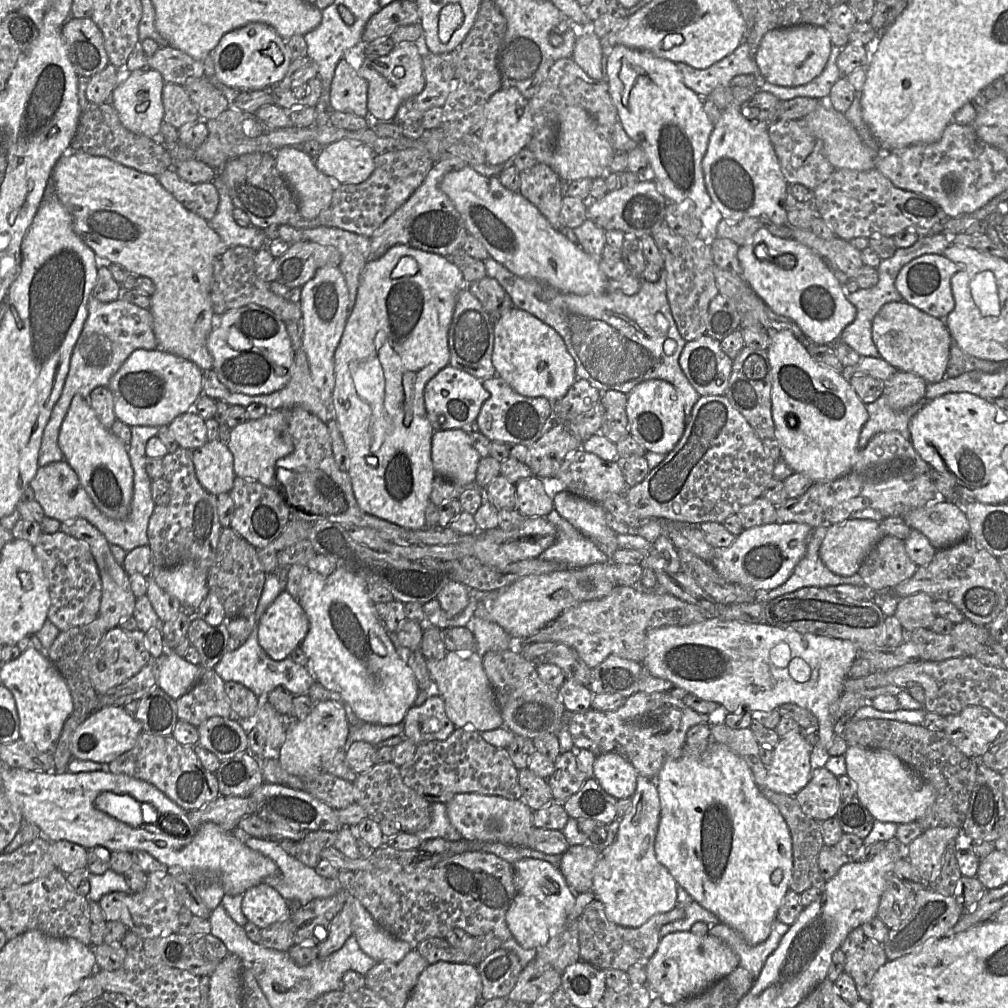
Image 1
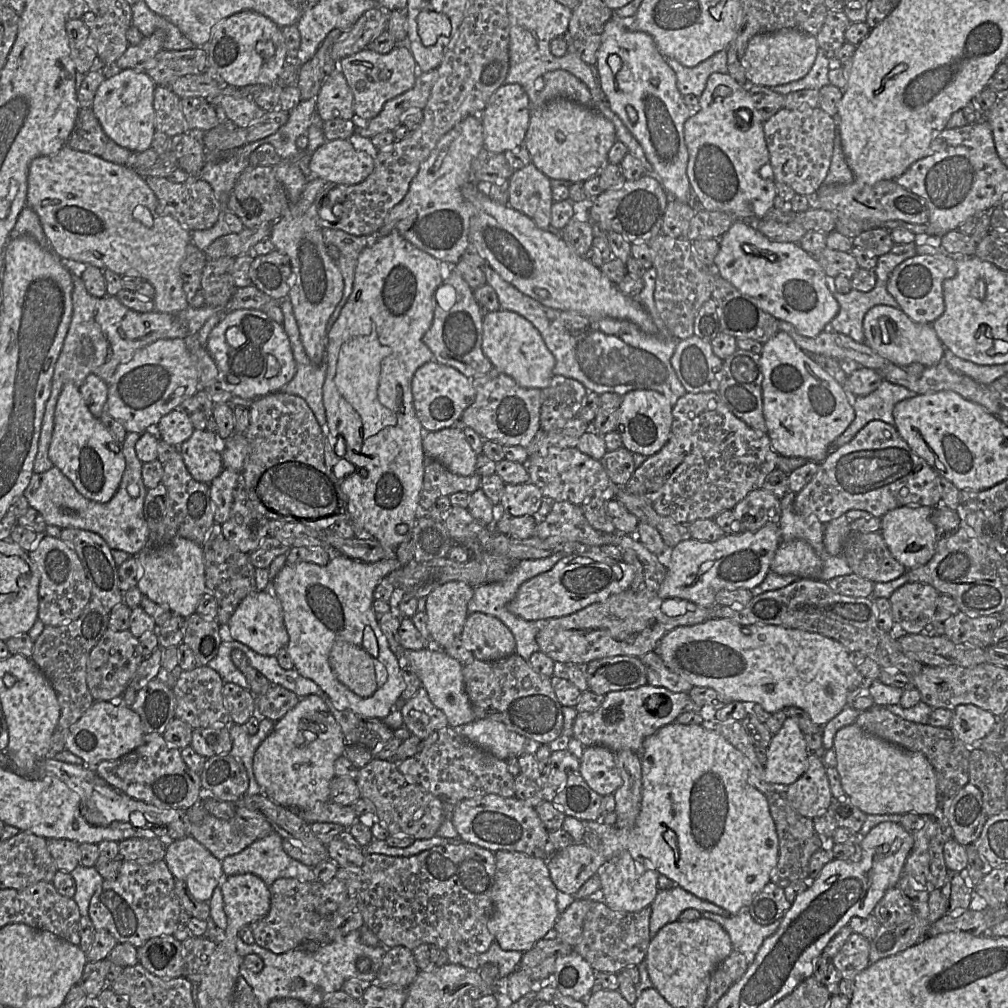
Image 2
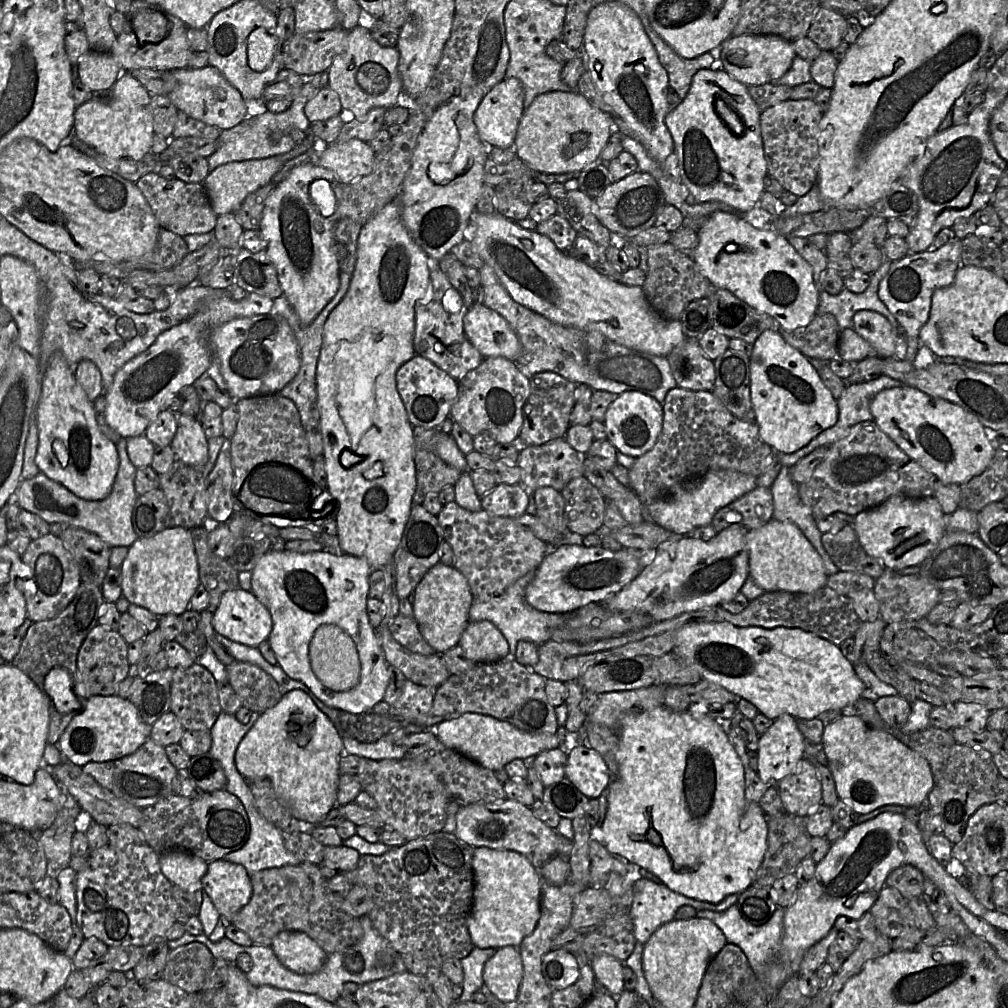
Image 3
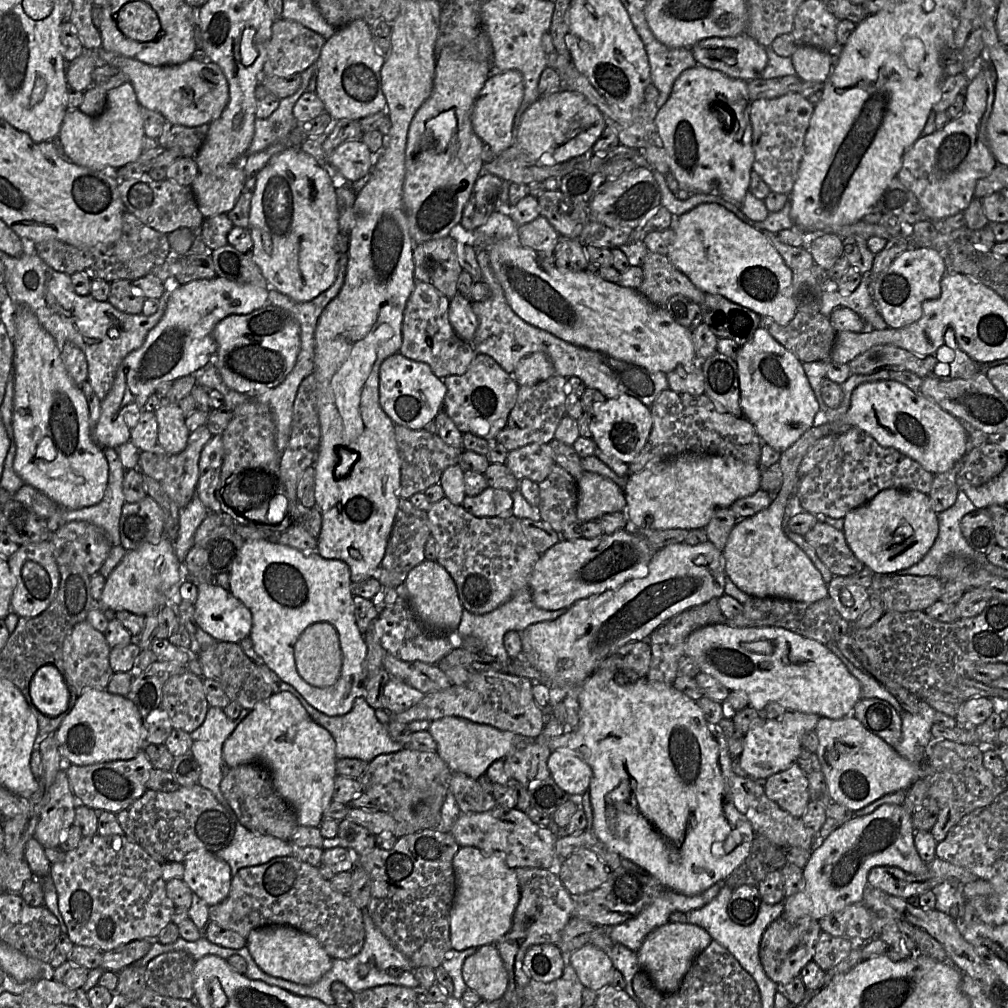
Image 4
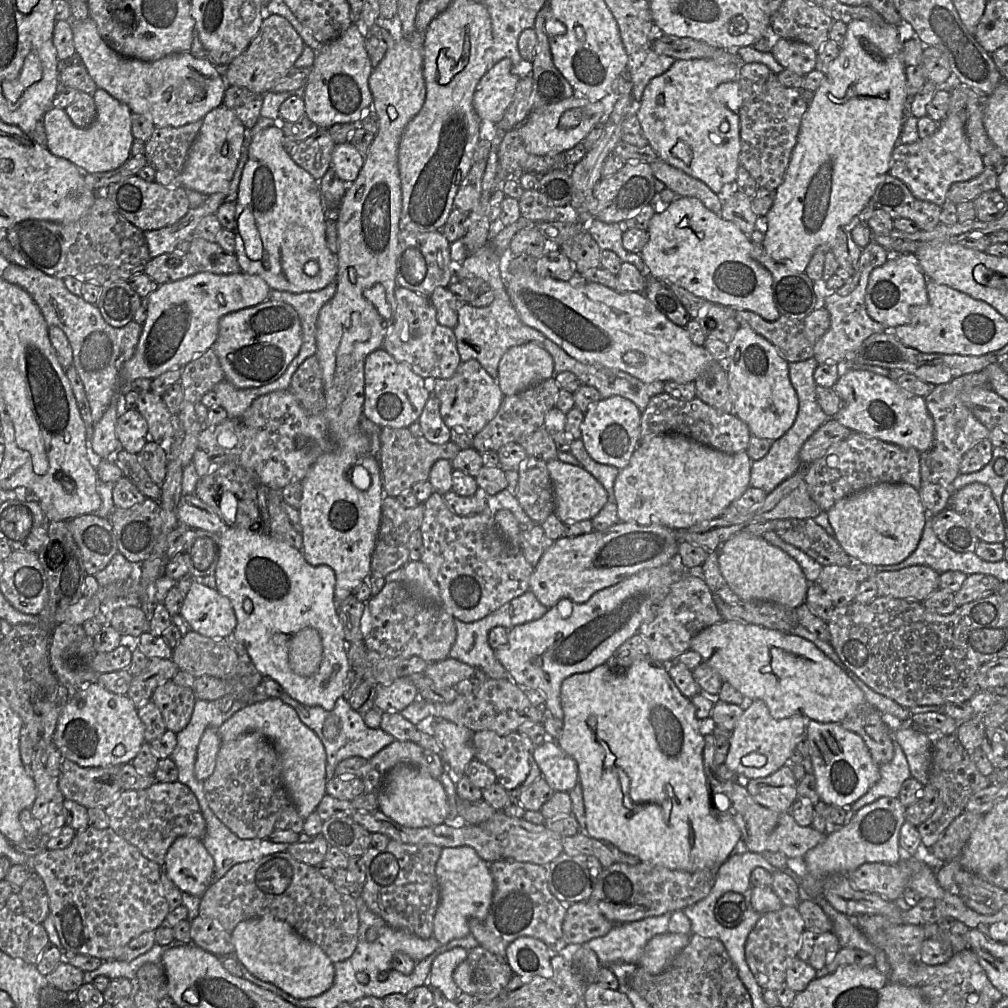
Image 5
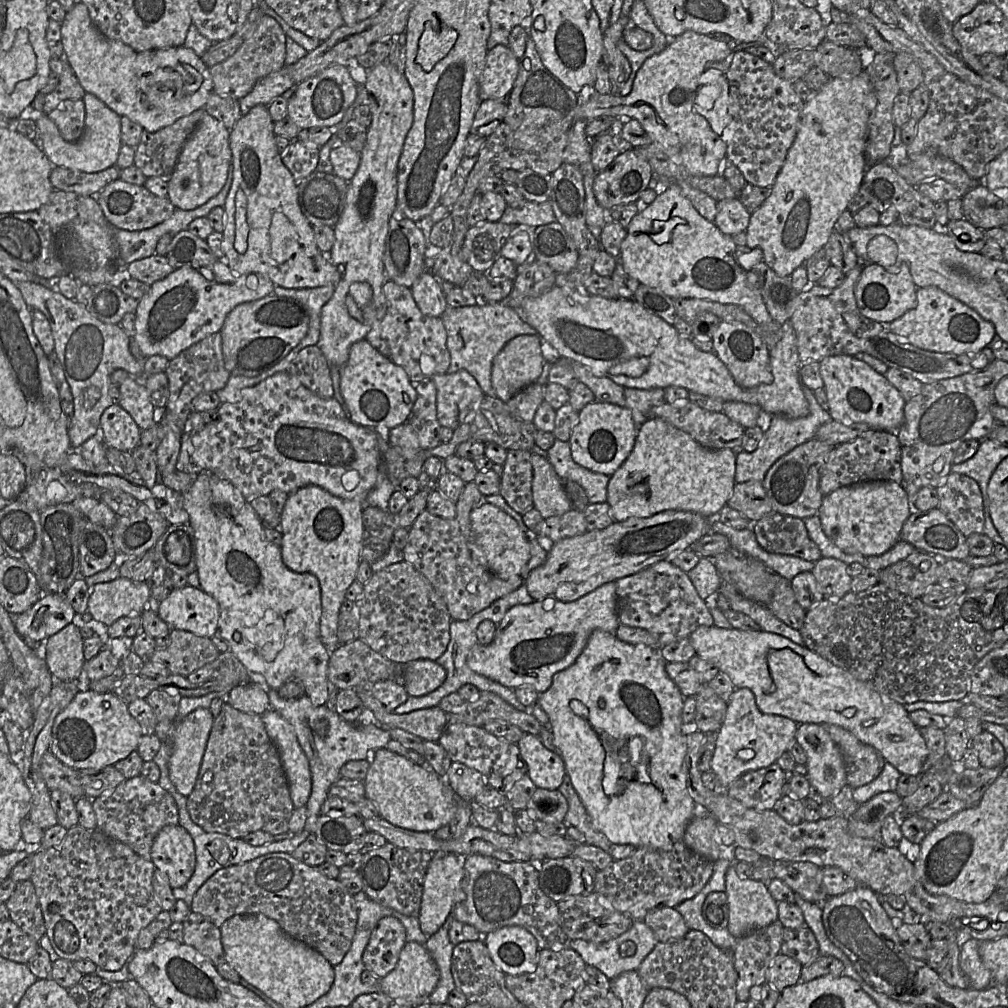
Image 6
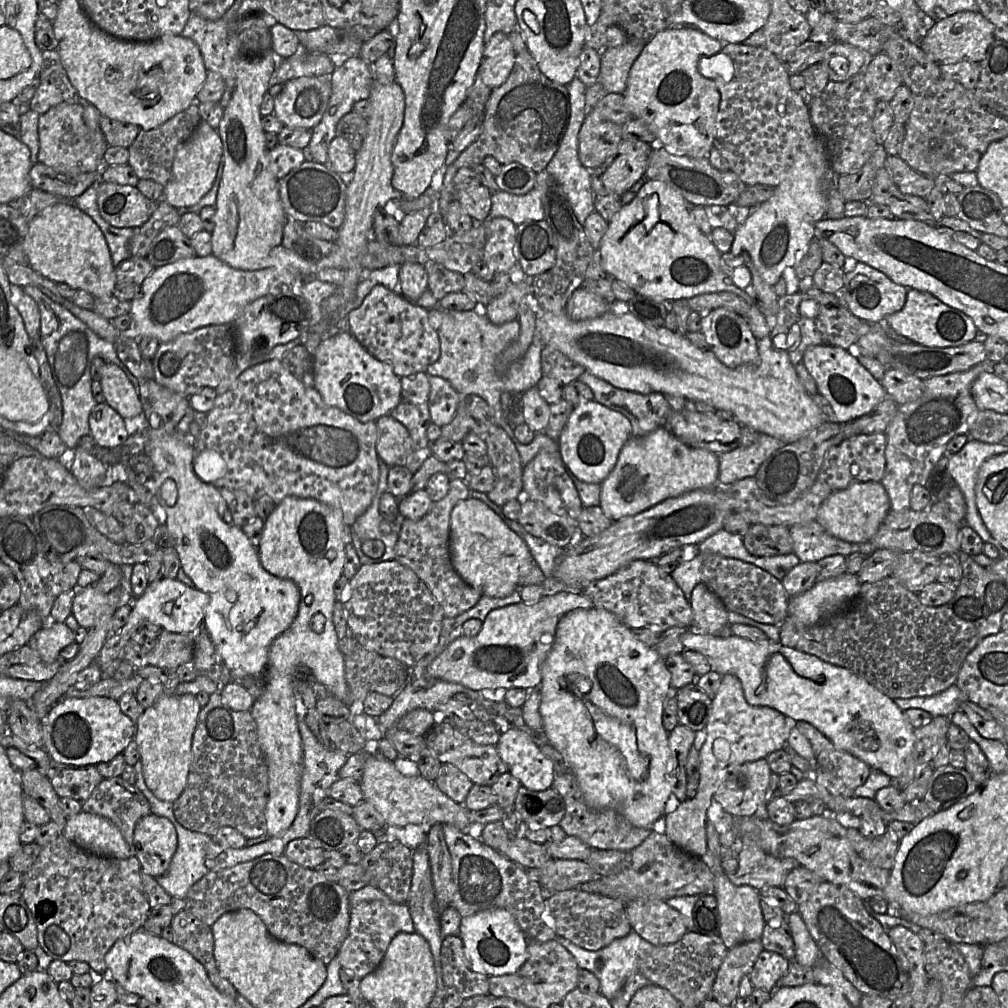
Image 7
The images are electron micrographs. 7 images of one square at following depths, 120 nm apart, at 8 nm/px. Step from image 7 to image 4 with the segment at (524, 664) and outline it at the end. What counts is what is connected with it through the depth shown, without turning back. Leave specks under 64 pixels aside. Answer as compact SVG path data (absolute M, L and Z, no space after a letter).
M707 540L698 545L688 545L684 542L670 544L654 553L643 570L643 576L626 581L616 590L580 599L555 620L538 622L520 631L522 650L516 659L535 667L541 673L541 682L546 683L550 689L558 687L566 691L563 699L566 722L574 730L579 723L581 685L595 671L602 659L629 642L646 640L653 631L676 615L711 599L720 598L724 595L726 581L722 551L712 542Z

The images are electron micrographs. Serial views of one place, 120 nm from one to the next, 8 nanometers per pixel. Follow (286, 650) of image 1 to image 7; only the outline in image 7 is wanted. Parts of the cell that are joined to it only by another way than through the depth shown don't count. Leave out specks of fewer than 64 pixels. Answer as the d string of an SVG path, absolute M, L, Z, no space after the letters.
M163 577L149 583L143 594L134 599L134 605L126 624L114 636L105 641L93 663L101 669L107 667L109 662L117 658L125 644L131 640L132 634L144 622L157 624L170 632L194 635L204 620L205 609L209 601L210 598L206 593L190 588L177 579Z

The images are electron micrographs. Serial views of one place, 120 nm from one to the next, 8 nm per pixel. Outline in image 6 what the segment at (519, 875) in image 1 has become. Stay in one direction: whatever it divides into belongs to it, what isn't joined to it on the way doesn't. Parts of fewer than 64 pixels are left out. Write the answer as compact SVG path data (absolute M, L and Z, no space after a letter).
M437 851L433 853L424 879L420 912L418 915L422 932L426 936L436 933L451 917L456 904L465 899L462 882L465 876L464 860L467 855Z

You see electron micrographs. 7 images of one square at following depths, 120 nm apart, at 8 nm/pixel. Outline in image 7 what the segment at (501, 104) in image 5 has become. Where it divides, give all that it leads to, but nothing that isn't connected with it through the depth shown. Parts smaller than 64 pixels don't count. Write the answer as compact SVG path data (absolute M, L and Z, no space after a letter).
M502 32L494 33L484 45L479 77L490 89L501 86L511 73L515 57L509 36Z

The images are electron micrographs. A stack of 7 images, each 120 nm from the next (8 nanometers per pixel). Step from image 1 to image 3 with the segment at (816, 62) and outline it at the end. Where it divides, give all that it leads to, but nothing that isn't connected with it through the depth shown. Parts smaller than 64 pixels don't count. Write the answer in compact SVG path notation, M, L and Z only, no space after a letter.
M731 35L718 48L718 63L732 78L745 84L762 85L781 78L796 57L791 41L776 35Z

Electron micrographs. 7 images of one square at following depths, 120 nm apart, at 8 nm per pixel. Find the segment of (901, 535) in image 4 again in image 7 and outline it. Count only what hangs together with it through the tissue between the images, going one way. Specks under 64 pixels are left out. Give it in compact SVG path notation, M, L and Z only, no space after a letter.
M879 481L857 482L833 491L818 509L816 520L832 536L851 543L869 542L890 511L890 501Z

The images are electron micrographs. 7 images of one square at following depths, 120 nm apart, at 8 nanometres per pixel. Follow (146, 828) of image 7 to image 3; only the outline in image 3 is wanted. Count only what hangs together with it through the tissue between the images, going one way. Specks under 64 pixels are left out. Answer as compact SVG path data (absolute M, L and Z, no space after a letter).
M226 860L208 863L201 886L220 915L229 923L252 895L250 874L242 865Z

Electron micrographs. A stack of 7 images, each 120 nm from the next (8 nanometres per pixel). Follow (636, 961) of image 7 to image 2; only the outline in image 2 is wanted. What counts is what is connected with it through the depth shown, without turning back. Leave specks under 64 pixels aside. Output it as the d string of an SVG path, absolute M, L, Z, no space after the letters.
M680 886L659 890L650 908L649 933L651 938L656 936L665 925L677 921L686 909L696 909L702 913L711 912L723 917L731 916L727 910L696 897Z

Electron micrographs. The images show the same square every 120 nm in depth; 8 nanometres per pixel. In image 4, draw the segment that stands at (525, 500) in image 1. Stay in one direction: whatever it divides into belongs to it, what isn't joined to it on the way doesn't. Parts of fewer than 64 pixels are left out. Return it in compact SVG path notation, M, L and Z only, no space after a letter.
M494 487L485 488L475 496L466 495L461 506L476 517L511 516L511 492Z

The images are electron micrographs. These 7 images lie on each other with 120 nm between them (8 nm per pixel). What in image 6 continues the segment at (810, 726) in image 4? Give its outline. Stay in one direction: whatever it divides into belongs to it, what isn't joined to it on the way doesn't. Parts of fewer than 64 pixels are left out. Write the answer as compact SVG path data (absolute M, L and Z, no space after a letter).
M736 688L727 701L726 716L717 732L711 770L722 787L728 788L742 774L776 763L795 741L797 727L798 724L787 717L762 713L749 688Z

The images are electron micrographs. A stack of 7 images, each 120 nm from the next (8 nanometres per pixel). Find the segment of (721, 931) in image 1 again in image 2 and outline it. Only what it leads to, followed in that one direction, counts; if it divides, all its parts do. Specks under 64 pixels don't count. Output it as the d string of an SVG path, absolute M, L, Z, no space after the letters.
M746 907L735 915L723 917L711 912L703 912L702 917L717 922L728 933L733 949L742 953L749 964L753 963L763 942L779 929L781 921L761 925L755 922Z

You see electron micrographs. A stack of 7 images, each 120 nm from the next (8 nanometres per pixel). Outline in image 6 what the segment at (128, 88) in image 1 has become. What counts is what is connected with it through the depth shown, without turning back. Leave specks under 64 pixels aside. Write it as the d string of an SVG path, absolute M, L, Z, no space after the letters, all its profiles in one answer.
M85 93L83 102L86 117L85 129L80 140L77 142L65 141L56 124L45 114L36 121L39 137L35 142L40 145L46 157L54 166L86 173L100 172L116 165L120 148L123 145L121 141L121 120L117 113L91 93Z

